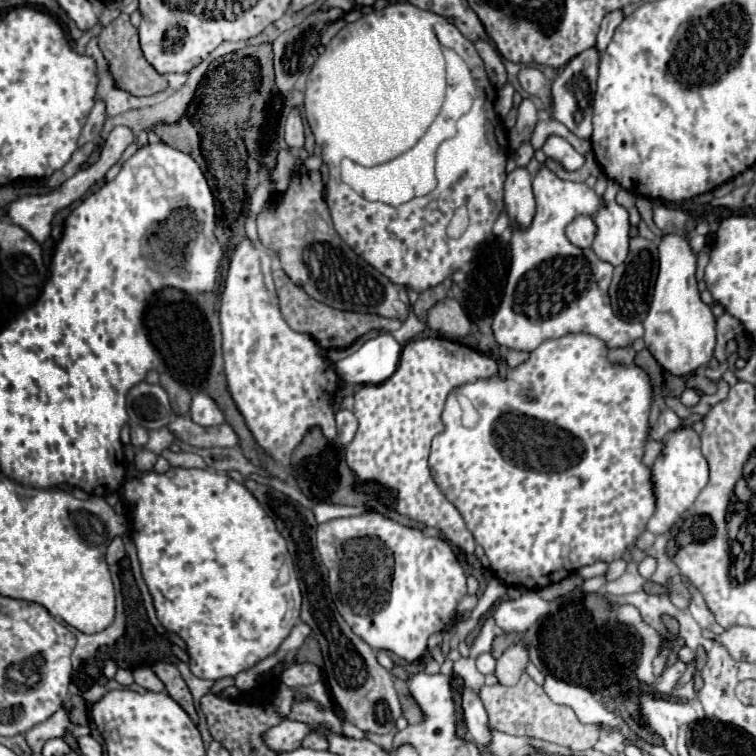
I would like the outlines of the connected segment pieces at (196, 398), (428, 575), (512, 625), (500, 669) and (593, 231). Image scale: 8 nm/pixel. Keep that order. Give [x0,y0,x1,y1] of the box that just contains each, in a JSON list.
[[191,393,225,427],[317,511,467,659],[491,591,551,633],[495,645,527,685],[567,215,597,249]]

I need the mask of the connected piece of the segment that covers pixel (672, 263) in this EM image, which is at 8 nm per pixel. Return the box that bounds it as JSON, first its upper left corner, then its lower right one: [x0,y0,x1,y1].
[643,231,715,375]

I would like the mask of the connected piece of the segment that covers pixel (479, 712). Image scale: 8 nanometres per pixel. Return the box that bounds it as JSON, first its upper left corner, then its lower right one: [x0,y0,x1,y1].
[461,689,491,743]

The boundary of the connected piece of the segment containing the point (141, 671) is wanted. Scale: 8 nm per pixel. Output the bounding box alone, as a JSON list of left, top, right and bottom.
[133,667,165,691]

